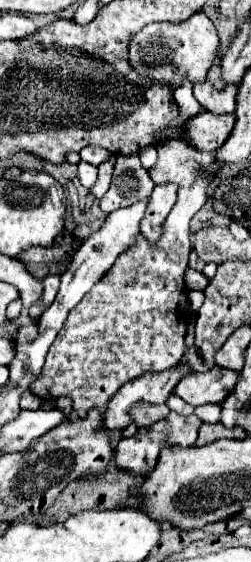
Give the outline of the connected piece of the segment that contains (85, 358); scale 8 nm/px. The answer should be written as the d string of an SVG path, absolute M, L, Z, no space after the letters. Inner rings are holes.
M165 140L161 146L157 146L157 152L159 160L149 170L151 180L155 184L171 182L179 188L179 200L167 216L161 242L157 246L149 246L145 238L137 238L137 246L133 246L133 250L129 250L125 258L119 258L111 266L111 270L107 270L107 274L93 286L93 290L85 294L85 298L69 312L65 326L59 330L57 340L49 348L39 378L31 386L31 392L43 400L69 396L73 400L73 410L77 412L77 416L85 416L89 408L111 400L125 382L131 382L133 378L139 378L147 372L161 372L175 366L185 352L183 338L189 322L189 300L185 294L187 290L183 274L187 270L187 258L191 252L189 220L207 202L209 184L219 174L223 162L217 158L215 152L197 152L177 140Z

